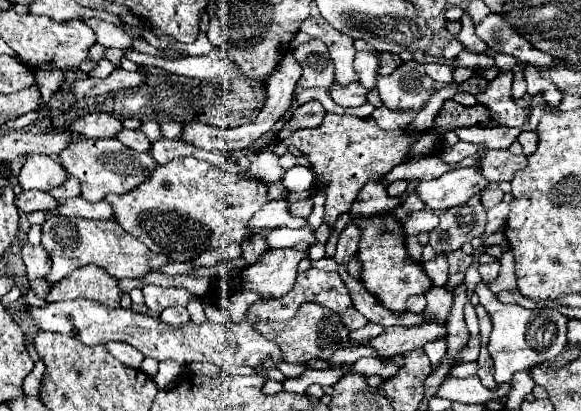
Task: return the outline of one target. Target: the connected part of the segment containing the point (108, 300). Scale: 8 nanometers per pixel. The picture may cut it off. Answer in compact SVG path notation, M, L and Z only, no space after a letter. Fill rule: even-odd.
M83 266L71 274L71 278L63 278L63 282L57 282L47 302L61 302L61 300L77 300L77 298L91 298L107 308L119 308L121 296L125 292L119 288L119 280L109 276L99 266Z

